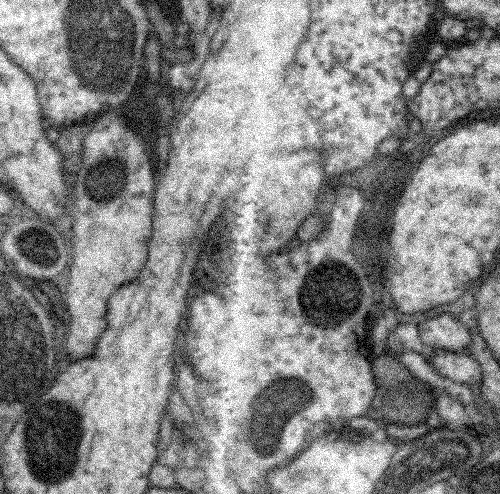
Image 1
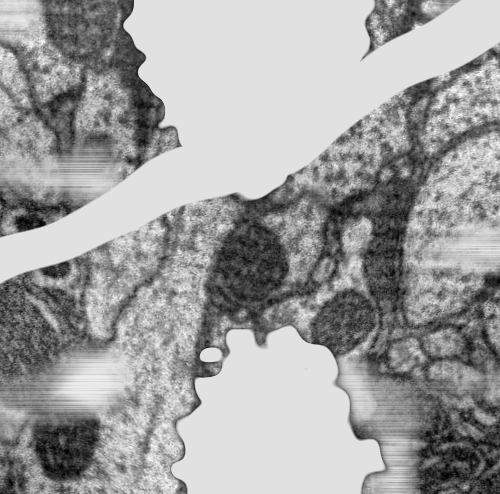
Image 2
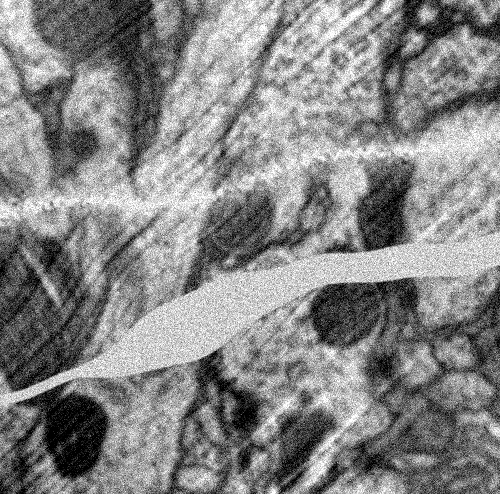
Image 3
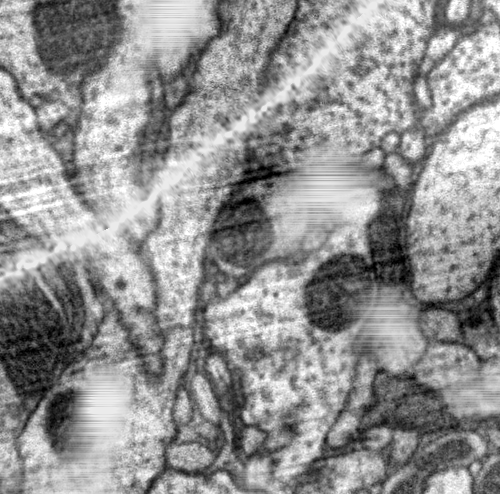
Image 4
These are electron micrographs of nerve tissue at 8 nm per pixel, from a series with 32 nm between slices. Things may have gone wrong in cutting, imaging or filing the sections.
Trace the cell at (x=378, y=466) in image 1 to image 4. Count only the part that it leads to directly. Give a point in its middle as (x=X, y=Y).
(x=354, y=468)

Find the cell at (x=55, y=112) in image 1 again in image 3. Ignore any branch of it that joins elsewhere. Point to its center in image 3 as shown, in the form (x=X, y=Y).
(x=49, y=6)

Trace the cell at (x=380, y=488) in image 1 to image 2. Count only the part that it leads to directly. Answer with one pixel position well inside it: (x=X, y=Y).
(x=442, y=467)

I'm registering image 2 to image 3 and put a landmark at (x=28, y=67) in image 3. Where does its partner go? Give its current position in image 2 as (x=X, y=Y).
(x=39, y=75)

